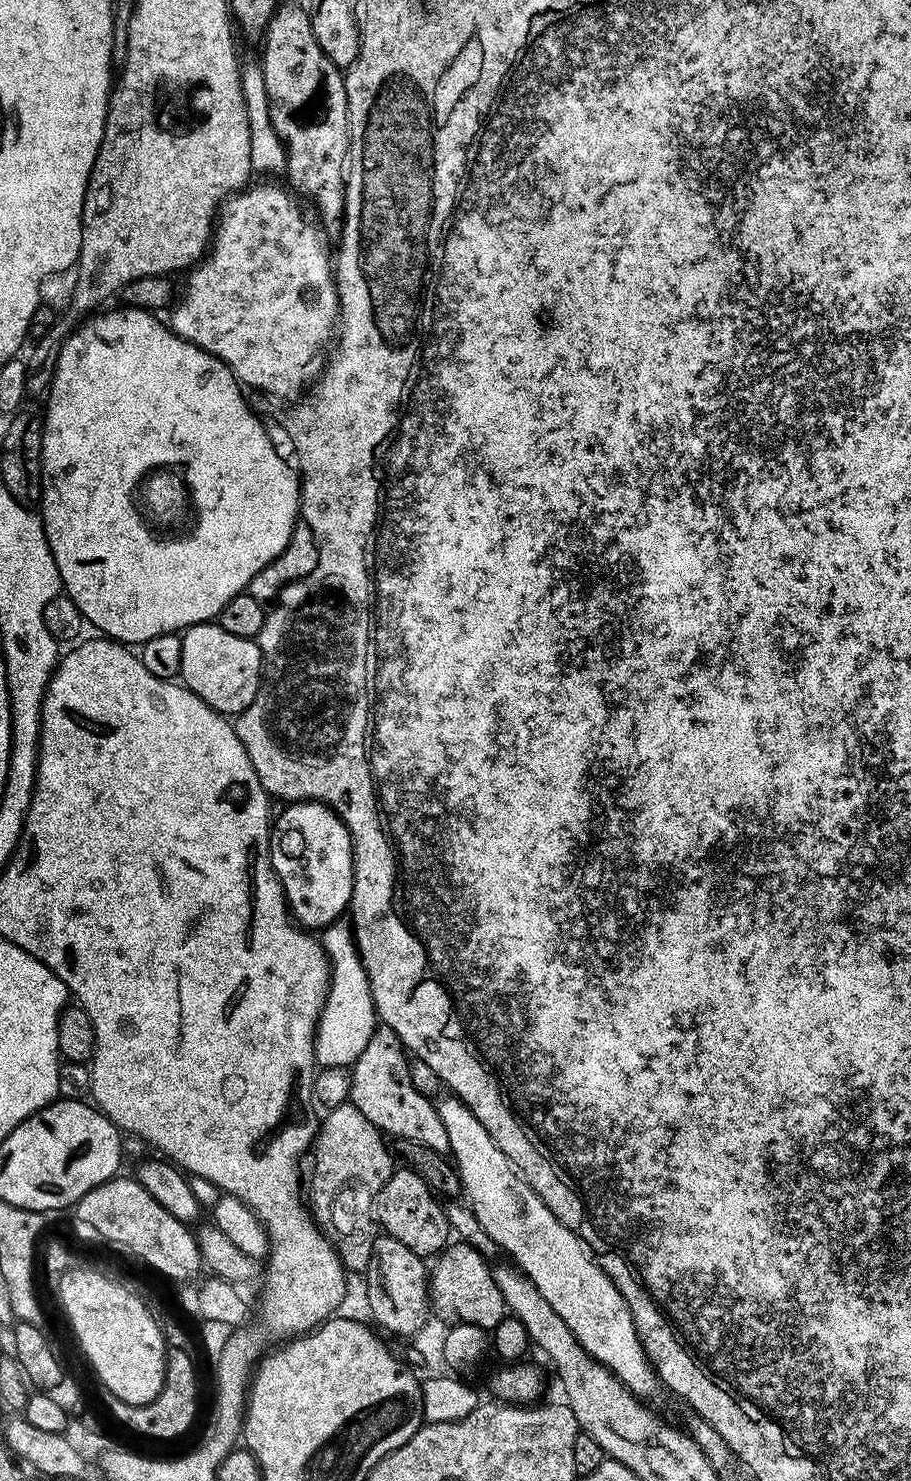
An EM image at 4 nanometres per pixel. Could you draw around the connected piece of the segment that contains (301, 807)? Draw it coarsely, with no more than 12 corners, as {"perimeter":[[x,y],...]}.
{"perimeter":[[292,802],[268,852],[293,920],[323,930],[352,903],[352,836]]}

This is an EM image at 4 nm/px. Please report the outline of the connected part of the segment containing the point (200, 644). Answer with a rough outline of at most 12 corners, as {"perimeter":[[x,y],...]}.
{"perimeter":[[185,628],[179,679],[215,712],[247,713],[264,658],[255,639]]}

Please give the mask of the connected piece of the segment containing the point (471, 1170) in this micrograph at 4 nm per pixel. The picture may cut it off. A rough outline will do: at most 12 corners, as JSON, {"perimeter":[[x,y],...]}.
{"perimeter":[[435,1101],[463,1199],[586,1354],[661,1391],[630,1306],[486,1126]]}

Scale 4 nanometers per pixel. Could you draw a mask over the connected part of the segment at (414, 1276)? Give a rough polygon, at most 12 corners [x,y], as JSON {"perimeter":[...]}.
{"perimeter":[[377,1235],[364,1279],[370,1312],[410,1338],[429,1320],[423,1257]]}

